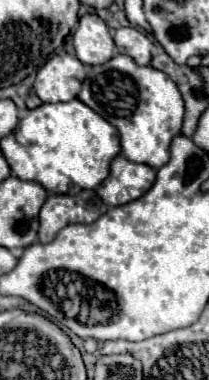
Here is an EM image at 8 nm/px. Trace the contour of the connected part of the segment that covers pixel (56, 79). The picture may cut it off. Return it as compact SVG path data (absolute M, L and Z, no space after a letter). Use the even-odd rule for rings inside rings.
M54 55L38 69L34 91L44 103L72 101L80 93L84 77L84 65L74 55Z

